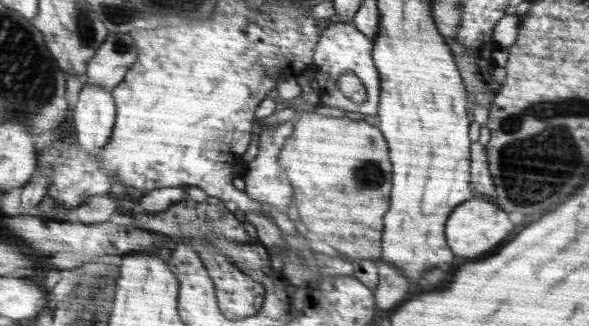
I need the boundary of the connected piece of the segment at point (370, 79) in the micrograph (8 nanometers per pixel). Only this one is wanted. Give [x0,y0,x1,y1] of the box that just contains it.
[311,22,381,115]

